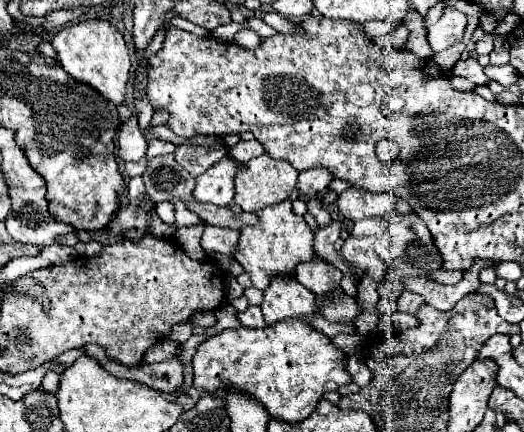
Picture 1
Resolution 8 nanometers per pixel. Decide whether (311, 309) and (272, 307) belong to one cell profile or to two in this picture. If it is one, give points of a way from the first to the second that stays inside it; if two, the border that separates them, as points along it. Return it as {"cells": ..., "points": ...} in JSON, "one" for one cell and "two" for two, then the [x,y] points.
{"cells":"one","points":[[286,296]]}

